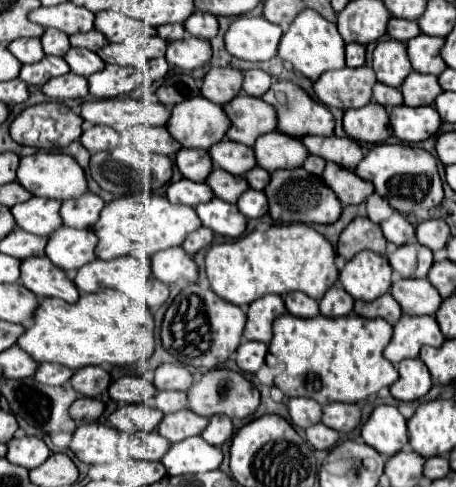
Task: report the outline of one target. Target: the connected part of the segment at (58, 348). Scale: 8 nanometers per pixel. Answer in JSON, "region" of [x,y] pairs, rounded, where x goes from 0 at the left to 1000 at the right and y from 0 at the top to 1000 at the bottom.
{"region":[[[228,593],[219,602],[184,602],[167,622],[145,622],[136,614],[92,614],[88,626],[75,639],[70,667],[57,671],[57,680],[39,696],[44,717],[53,717],[79,745],[110,741],[149,749],[154,758],[175,758],[189,749],[285,749],[303,741],[303,725],[325,725],[325,733],[338,721],[338,651],[325,639],[320,626],[294,626],[281,610],[268,602],[254,602],[246,593]]]}

